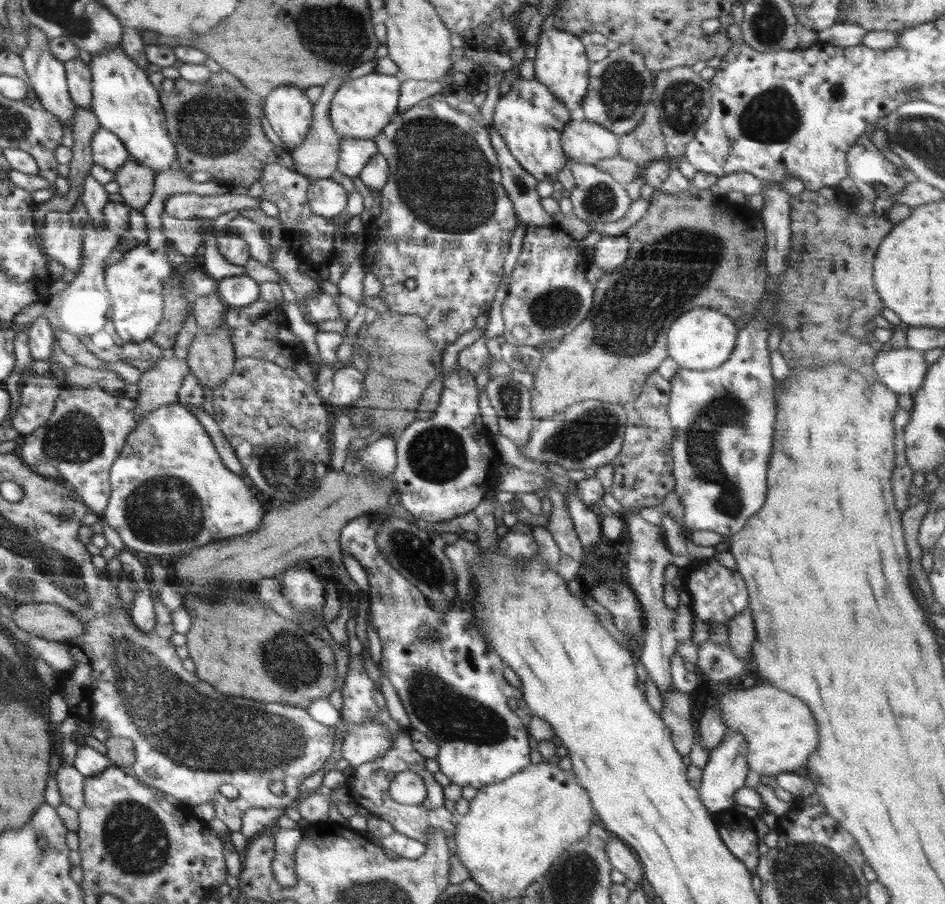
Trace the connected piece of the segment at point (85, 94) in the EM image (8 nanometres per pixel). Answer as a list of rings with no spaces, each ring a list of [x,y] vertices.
[[[80,57],[65,62],[65,73],[68,75],[68,89],[77,106],[91,108],[93,97],[91,91],[91,70]]]

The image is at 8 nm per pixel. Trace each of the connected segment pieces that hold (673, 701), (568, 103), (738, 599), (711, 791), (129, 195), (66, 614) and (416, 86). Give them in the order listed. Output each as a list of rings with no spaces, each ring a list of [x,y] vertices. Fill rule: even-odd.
[[[676,688],[660,694],[663,702],[660,718],[670,730],[676,751],[682,756],[689,755],[694,742],[698,740],[692,727],[689,694],[676,691]]]
[[[549,26],[539,38],[536,57],[533,60],[535,79],[544,86],[547,86],[548,90],[571,113],[578,106],[581,106],[589,85],[588,75],[592,62],[588,60],[585,53],[586,43],[587,40],[584,38]]]
[[[716,558],[698,559],[696,566],[684,569],[686,576],[678,580],[680,587],[690,594],[693,616],[711,628],[727,624],[749,606],[749,592],[743,578],[734,570],[718,563]]]
[[[730,732],[726,734],[722,742],[716,746],[716,750],[712,750],[708,758],[708,763],[702,769],[702,782],[697,788],[699,798],[704,806],[713,814],[729,809],[735,804],[733,796],[736,791],[744,787],[744,780],[748,774],[748,764],[746,764],[746,741],[740,734]]]
[[[130,158],[115,173],[115,181],[124,205],[142,213],[155,191],[155,172]]]
[[[52,603],[17,606],[11,619],[27,633],[52,641],[76,638],[85,632],[83,622],[72,611]]]
[[[450,67],[446,78],[440,81],[431,80],[414,80],[414,78],[403,79],[399,88],[399,101],[397,104],[397,114],[412,108],[424,98],[433,96],[436,93],[441,93],[443,88],[451,87],[453,75],[456,69]]]

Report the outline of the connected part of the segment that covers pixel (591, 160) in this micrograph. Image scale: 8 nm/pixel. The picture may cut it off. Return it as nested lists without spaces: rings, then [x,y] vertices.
[[[572,119],[566,123],[564,129],[561,132],[561,145],[564,154],[571,160],[576,162],[585,162],[586,164],[595,165],[598,161],[616,156],[619,154],[619,136],[610,132],[602,125],[588,121],[586,119],[582,121],[575,121]]]

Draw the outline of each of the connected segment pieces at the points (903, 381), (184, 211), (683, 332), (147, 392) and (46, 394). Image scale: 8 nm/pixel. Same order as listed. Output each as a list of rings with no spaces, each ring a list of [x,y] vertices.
[[[879,347],[873,367],[878,380],[896,394],[911,394],[922,386],[929,366],[922,352],[910,348],[883,352]]]
[[[233,190],[228,194],[200,196],[194,193],[172,194],[164,202],[164,212],[180,220],[204,217],[216,219],[232,210],[256,210],[260,208],[261,197],[253,198],[246,193]]]
[[[694,308],[681,314],[668,329],[668,356],[685,369],[704,370],[720,366],[730,358],[739,329],[725,314],[712,308]]]
[[[178,358],[156,360],[155,365],[142,373],[136,384],[139,397],[135,399],[135,421],[140,422],[151,410],[177,402],[184,377],[190,373],[188,363]]]
[[[30,369],[22,383],[20,404],[11,426],[22,436],[34,432],[49,420],[61,389],[57,380],[48,371],[45,375],[34,376]]]

